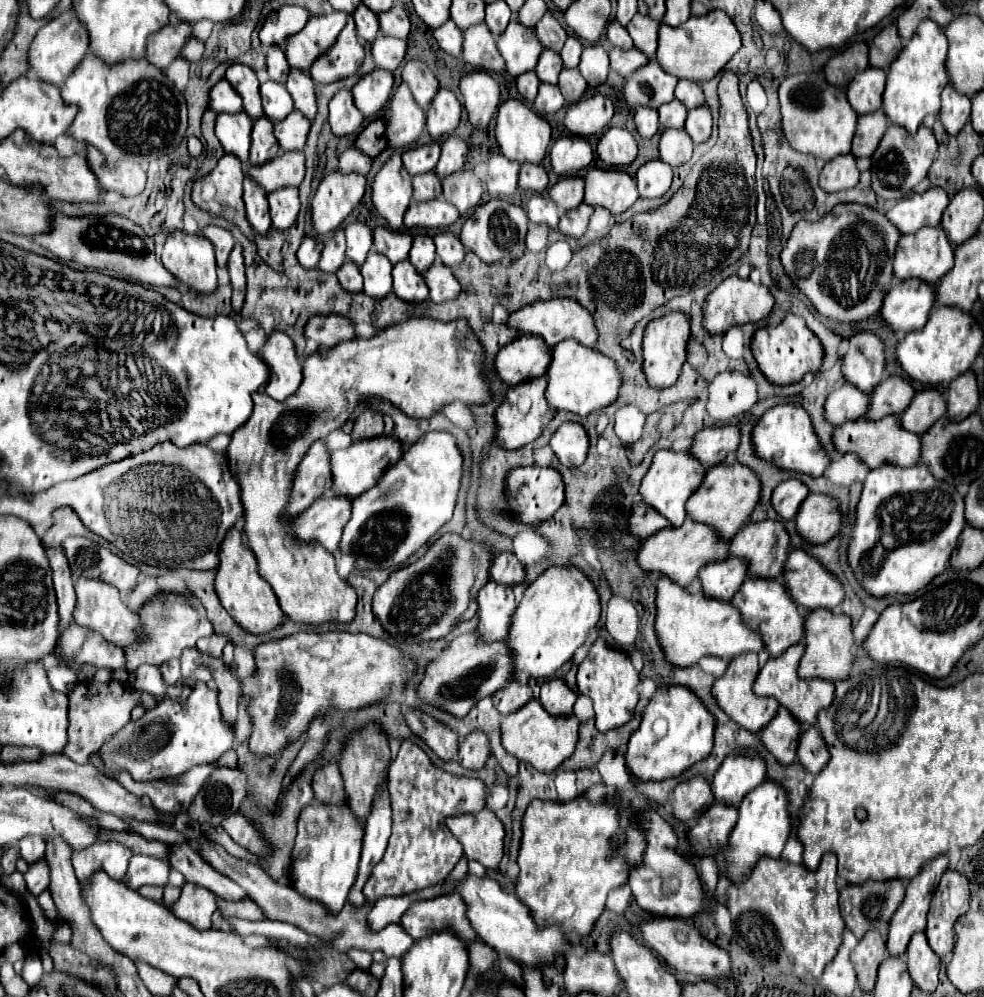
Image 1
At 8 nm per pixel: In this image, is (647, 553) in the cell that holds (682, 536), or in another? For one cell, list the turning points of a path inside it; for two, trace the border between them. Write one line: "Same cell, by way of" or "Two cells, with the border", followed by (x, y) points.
Same cell, by way of (666, 548)

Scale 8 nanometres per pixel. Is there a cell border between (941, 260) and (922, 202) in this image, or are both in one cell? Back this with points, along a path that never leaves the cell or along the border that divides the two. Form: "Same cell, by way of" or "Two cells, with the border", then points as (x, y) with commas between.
Two cells, with the border (902, 236), (916, 233), (917, 231), (919, 231), (920, 228), (923, 227), (937, 227), (937, 225), (940, 225)

